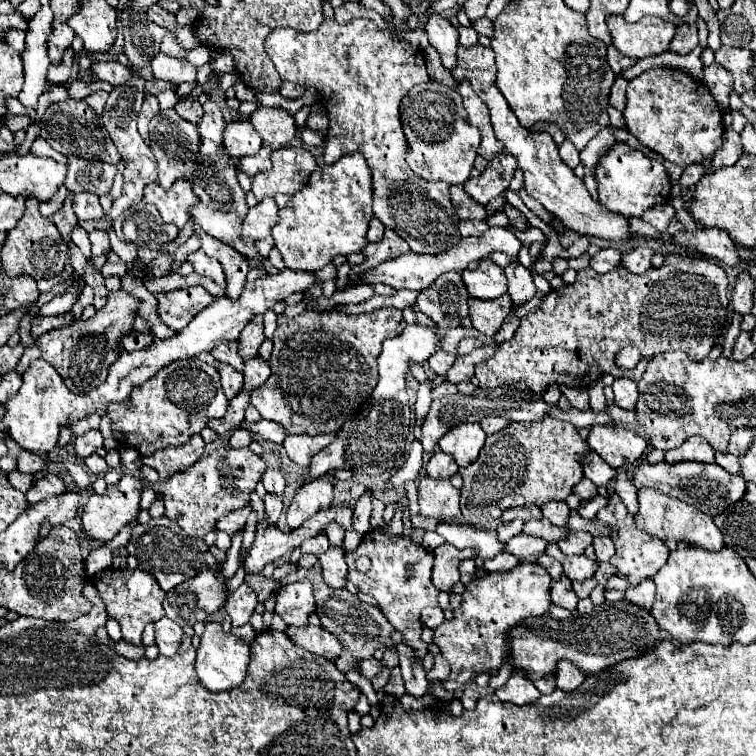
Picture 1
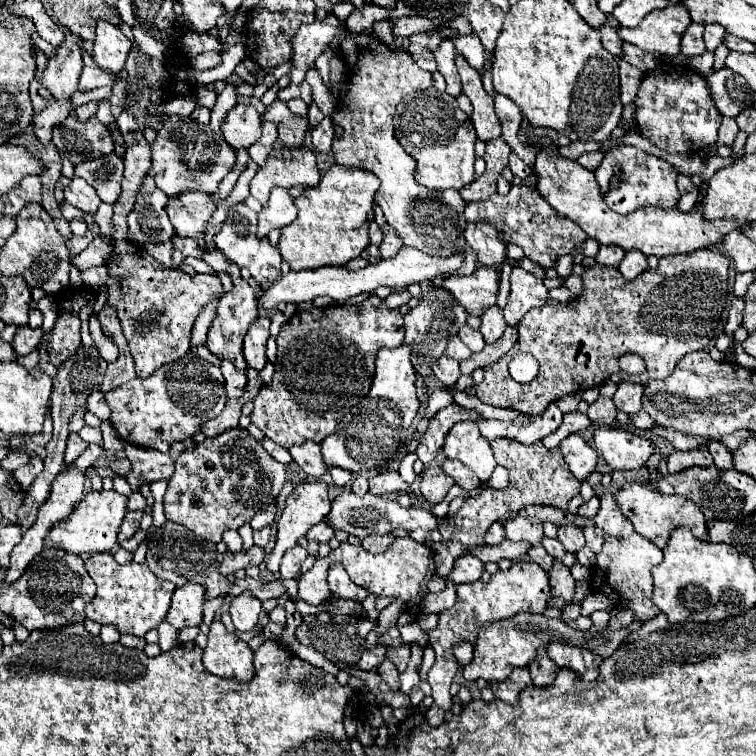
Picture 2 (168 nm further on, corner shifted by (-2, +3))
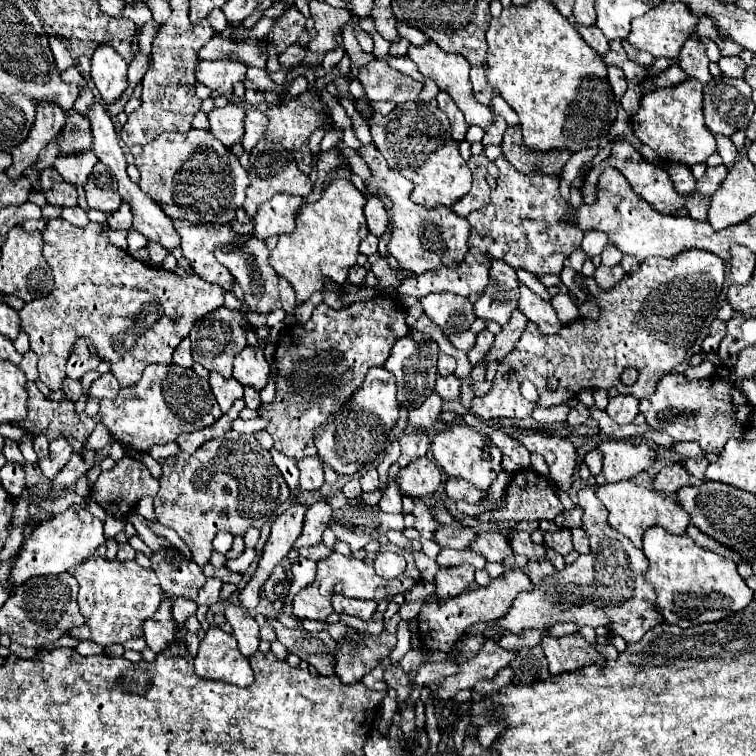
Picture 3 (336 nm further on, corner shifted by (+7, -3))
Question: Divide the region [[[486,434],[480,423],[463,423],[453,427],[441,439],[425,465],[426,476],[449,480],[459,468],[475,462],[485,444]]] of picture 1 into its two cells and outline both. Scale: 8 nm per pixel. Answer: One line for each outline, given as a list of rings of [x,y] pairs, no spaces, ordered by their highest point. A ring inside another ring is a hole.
[[[463,423],[443,435],[437,447],[451,455],[459,468],[463,468],[477,460],[485,439],[480,423]]]
[[[437,447],[425,465],[425,471],[427,471],[426,476],[432,477],[432,479],[449,480],[459,471],[459,465],[455,459],[451,458],[451,455]]]

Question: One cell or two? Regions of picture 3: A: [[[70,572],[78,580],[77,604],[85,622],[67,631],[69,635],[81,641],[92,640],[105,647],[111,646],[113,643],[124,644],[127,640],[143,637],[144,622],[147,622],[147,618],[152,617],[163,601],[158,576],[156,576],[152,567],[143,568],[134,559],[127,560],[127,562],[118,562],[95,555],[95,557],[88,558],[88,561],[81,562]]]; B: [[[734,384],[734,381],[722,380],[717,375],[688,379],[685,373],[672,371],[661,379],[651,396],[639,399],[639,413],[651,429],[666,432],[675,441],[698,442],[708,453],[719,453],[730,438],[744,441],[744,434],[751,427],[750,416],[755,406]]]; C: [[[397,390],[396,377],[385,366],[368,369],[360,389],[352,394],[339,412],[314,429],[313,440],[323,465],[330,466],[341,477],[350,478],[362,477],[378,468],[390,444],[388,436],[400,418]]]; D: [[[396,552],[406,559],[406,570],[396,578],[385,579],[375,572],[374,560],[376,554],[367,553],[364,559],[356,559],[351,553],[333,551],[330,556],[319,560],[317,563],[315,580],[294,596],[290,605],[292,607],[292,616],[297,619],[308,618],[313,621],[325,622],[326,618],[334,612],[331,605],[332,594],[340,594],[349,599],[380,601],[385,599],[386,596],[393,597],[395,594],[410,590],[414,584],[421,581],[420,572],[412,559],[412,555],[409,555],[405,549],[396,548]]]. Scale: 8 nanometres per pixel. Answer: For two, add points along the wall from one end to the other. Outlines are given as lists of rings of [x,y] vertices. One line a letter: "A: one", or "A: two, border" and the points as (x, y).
A: one
B: one
C: one
D: one

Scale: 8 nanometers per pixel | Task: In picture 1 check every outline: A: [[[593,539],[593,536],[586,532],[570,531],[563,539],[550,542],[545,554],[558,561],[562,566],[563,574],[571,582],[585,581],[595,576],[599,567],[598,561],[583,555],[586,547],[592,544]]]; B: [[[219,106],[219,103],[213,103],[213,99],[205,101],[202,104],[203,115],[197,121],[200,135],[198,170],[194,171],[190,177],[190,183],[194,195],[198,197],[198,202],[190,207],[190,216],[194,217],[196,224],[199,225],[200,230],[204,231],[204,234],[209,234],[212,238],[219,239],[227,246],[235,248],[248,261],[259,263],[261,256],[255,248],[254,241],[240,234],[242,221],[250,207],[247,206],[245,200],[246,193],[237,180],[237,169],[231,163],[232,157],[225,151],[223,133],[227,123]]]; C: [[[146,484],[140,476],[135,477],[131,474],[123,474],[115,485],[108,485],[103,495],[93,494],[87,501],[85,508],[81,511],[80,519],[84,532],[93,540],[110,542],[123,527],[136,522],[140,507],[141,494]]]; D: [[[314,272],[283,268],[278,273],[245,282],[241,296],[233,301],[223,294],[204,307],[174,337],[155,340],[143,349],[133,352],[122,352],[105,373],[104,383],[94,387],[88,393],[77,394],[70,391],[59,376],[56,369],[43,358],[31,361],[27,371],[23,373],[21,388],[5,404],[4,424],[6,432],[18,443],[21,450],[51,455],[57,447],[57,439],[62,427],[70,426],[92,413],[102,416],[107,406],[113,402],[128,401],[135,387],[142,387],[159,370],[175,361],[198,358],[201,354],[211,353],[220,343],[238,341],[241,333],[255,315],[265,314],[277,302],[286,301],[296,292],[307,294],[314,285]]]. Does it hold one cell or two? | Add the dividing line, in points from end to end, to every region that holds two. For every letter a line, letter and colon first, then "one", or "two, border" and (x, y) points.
A: two, border (556, 541), (558, 547), (565, 554), (570, 556), (582, 555)
B: one
C: one
D: one

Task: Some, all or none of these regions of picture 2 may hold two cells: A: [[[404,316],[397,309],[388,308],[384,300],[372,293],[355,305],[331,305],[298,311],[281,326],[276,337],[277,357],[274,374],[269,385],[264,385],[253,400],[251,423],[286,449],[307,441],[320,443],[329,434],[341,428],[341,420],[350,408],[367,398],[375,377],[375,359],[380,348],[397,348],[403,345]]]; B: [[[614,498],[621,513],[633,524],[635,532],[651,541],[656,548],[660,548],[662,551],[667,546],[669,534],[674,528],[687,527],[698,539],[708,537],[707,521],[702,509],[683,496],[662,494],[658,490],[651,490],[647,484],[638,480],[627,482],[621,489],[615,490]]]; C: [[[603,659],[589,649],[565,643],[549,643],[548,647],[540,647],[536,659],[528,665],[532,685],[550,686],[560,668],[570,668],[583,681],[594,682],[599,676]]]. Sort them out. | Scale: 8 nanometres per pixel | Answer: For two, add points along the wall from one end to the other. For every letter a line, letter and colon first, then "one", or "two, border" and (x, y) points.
A: one
B: one
C: two, border (547, 647), (548, 656), (559, 668)

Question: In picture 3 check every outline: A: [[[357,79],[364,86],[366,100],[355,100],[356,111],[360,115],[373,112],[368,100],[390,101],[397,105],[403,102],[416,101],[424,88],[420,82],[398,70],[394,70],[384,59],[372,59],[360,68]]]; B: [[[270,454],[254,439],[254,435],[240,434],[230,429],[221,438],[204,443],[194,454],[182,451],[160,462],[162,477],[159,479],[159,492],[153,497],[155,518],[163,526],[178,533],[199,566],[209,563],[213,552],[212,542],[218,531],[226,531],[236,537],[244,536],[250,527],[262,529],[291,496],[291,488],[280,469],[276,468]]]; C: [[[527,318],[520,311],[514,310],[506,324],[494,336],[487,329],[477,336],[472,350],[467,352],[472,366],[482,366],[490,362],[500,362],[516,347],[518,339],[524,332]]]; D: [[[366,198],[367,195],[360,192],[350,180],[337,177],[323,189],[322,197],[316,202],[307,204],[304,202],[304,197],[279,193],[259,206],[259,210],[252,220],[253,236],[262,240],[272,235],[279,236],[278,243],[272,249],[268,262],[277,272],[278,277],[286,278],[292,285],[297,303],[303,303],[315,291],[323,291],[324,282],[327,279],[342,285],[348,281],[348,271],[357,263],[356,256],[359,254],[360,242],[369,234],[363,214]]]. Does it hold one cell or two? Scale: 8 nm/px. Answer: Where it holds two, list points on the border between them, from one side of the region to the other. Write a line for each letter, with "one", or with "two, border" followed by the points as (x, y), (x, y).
A: one
B: one
C: two, border (495, 336), (489, 349), (475, 365)
D: two, border (304, 202), (294, 217), (293, 229), (279, 237)

